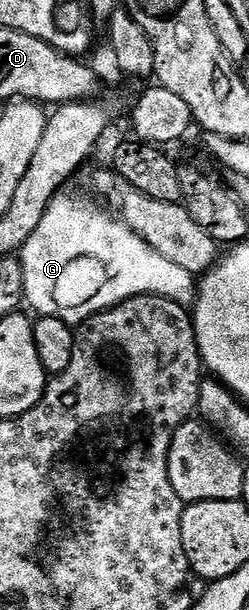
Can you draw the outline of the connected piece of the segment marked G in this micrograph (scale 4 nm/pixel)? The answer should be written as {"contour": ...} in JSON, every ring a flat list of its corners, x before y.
{"contour":[[58,194,51,201,40,226,36,226,32,238,28,238,20,253,26,287,24,300,38,311,39,317,60,318,68,325,79,326,78,324,85,325,93,320,99,312,114,308,134,296,166,296,172,302,183,306,193,305,198,299,195,273,184,270,184,266,176,266,176,262,168,262,168,258,156,254,156,250,152,250,152,246,140,234,134,232,101,203,93,204,90,200,66,195]]}

